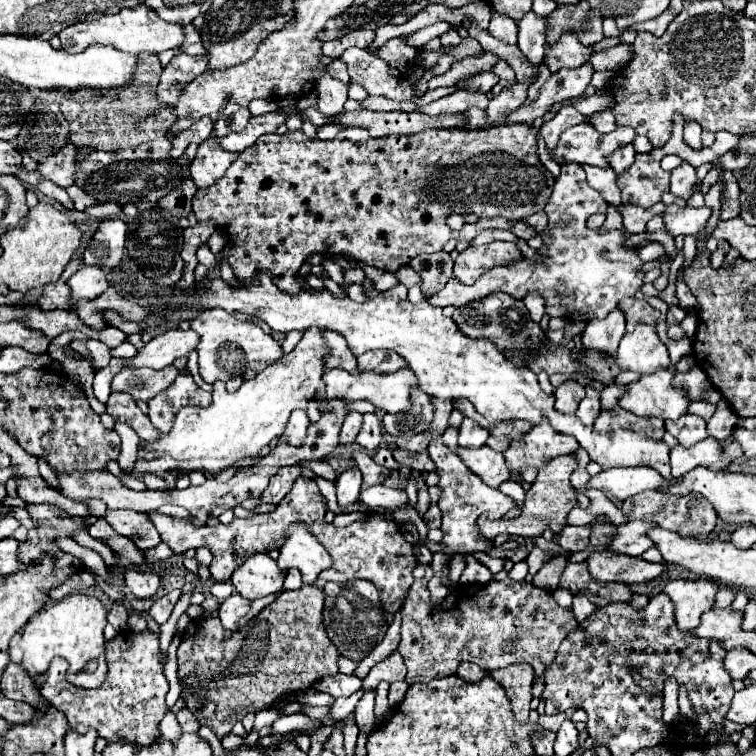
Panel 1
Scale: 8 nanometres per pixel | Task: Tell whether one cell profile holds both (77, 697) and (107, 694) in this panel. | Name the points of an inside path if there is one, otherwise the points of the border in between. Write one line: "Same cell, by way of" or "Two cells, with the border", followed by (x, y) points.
Same cell, by way of (92, 693)

